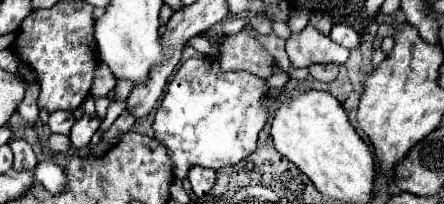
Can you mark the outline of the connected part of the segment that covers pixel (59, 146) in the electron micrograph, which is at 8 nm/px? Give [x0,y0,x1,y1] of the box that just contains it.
[48,135,70,153]

